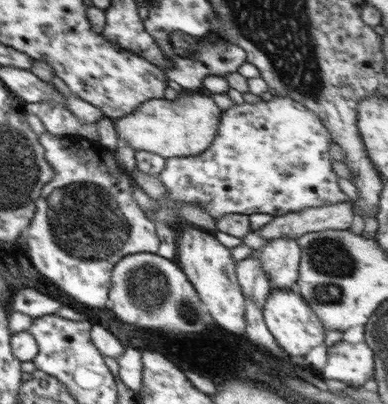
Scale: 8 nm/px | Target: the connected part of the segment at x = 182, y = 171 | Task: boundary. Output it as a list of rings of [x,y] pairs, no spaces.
[[[275,97],[255,104],[242,103],[233,105],[221,112],[220,126],[210,146],[200,154],[188,157],[165,159],[164,168],[157,177],[165,186],[167,197],[151,201],[153,216],[172,230],[186,224],[178,214],[177,204],[197,204],[212,218],[222,218],[223,214],[245,214],[256,212],[284,216],[289,212],[300,212],[313,206],[326,206],[349,201],[349,196],[339,187],[338,176],[332,168],[331,156],[328,153],[332,142],[331,134],[312,110],[293,98]]]

